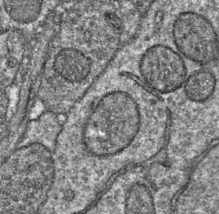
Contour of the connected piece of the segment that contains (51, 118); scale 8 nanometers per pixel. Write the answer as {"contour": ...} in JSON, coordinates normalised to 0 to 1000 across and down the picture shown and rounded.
{"contour":[[[205,519],[160,561],[132,561],[105,640],[78,673],[78,696],[137,673],[192,673],[233,715],[247,710],[260,636],[283,603],[288,565],[233,519]]]}

